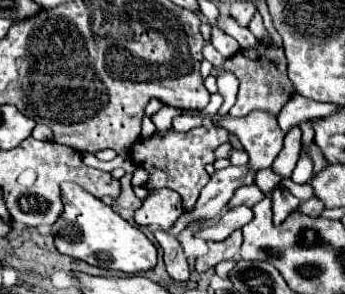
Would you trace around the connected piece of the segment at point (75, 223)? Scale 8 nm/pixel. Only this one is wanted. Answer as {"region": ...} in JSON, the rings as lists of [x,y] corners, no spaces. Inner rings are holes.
{"region":[[[75,182],[61,184],[61,200],[63,212],[51,226],[59,252],[85,260],[87,264],[117,270],[123,274],[135,274],[155,266],[157,248],[137,226],[115,214],[111,206],[103,204],[99,198],[95,198],[91,192],[87,192]]]}

